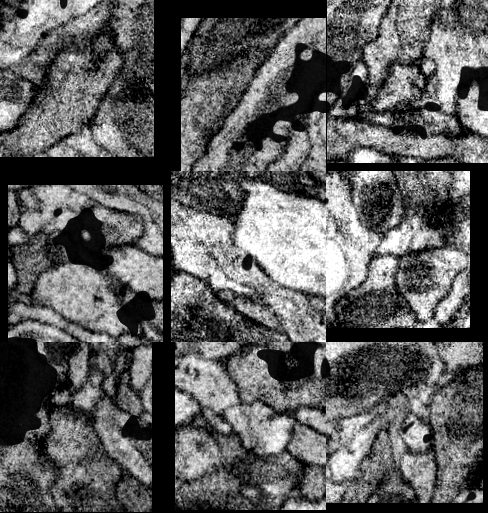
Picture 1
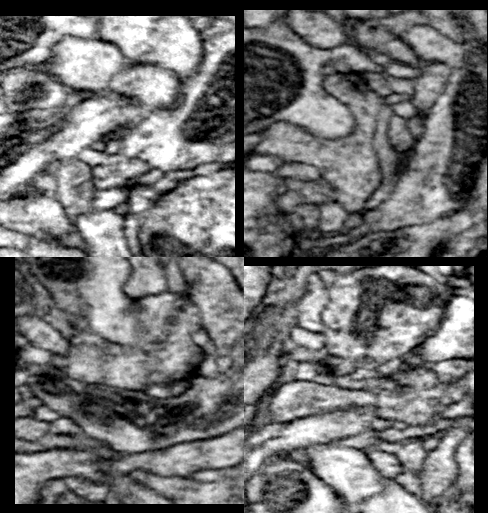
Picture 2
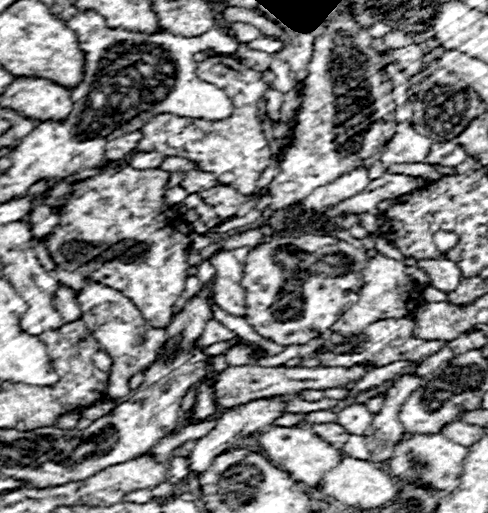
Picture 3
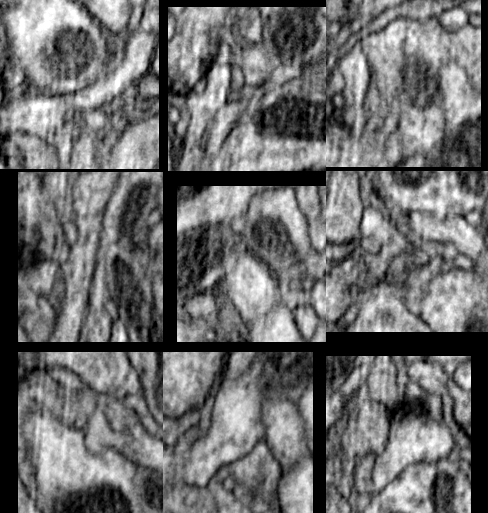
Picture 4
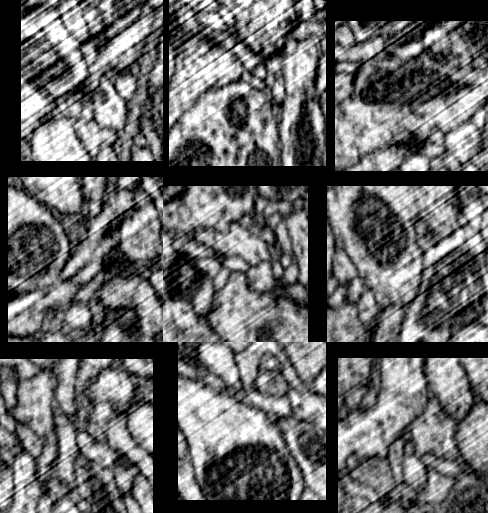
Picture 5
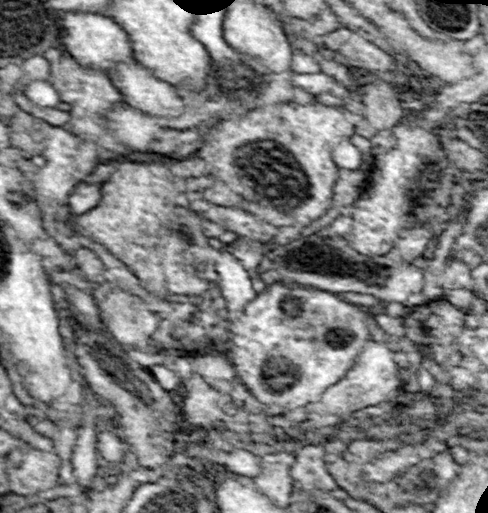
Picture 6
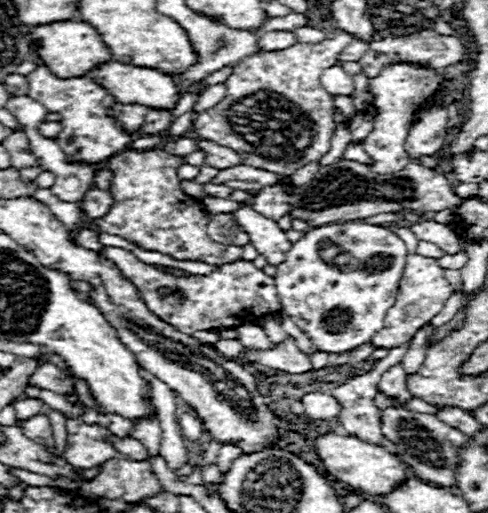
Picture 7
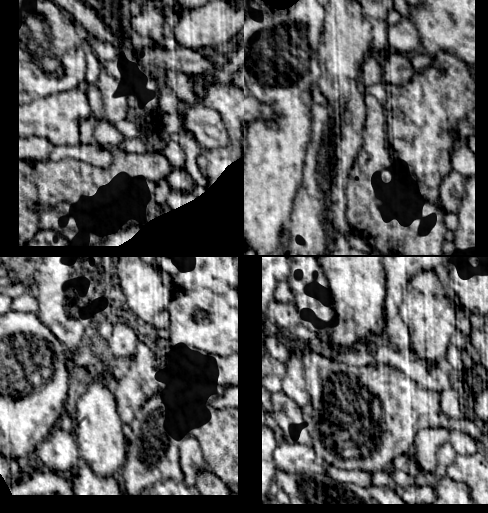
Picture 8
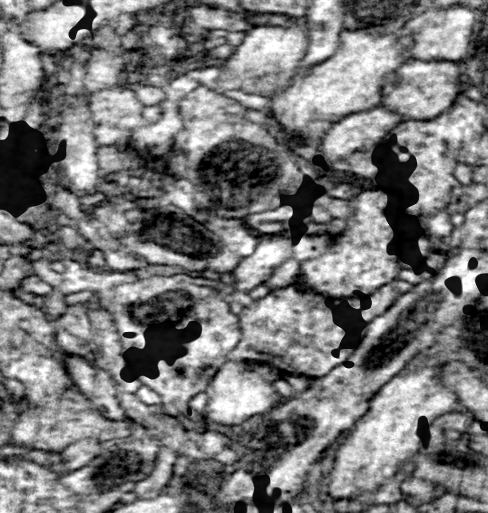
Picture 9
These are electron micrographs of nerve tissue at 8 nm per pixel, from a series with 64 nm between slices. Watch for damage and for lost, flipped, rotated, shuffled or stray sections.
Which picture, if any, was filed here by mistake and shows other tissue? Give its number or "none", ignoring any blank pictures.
1

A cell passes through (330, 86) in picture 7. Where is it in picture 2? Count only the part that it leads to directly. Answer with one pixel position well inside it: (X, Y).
(399, 136)

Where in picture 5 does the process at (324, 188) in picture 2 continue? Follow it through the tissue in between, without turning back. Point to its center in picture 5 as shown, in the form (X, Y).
(344, 268)

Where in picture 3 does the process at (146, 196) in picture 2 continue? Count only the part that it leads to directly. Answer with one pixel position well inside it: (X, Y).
(44, 218)

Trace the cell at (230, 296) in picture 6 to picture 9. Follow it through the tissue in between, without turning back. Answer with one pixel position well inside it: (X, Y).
(272, 252)

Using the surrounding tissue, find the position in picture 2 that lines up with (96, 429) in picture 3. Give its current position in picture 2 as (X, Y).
(182, 401)

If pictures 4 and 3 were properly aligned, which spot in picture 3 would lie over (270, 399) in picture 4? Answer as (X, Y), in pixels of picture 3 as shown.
(75, 119)

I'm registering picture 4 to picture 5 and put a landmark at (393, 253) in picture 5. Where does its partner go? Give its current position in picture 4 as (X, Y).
(425, 108)

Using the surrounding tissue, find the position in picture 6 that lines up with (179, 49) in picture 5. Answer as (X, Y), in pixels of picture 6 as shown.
(389, 405)

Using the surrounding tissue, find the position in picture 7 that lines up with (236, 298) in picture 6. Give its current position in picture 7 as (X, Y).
(274, 251)

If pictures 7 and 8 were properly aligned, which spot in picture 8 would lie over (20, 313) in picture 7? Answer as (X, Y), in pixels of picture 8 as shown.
(270, 67)

